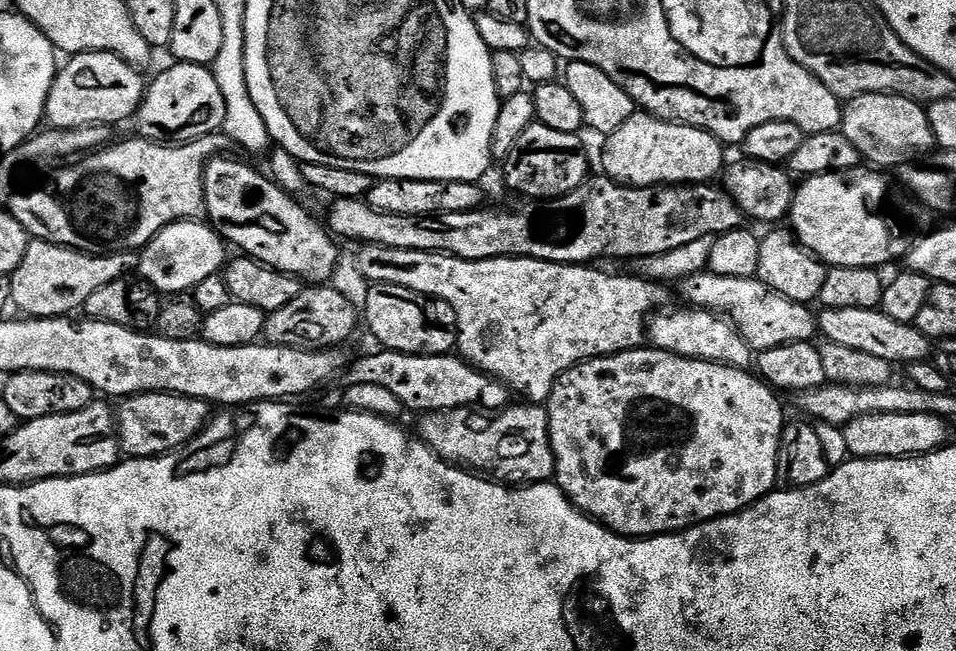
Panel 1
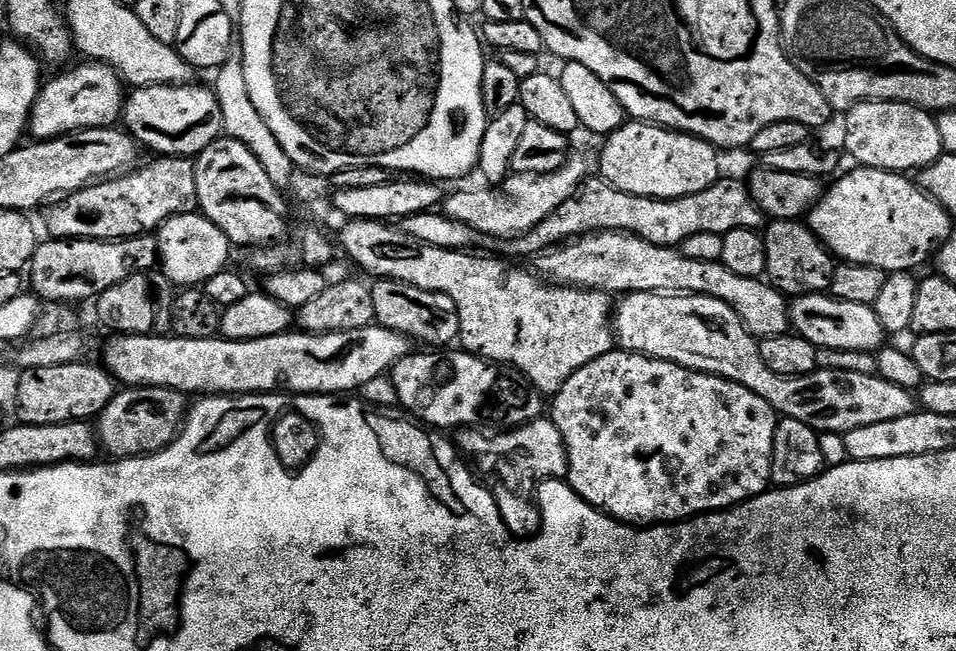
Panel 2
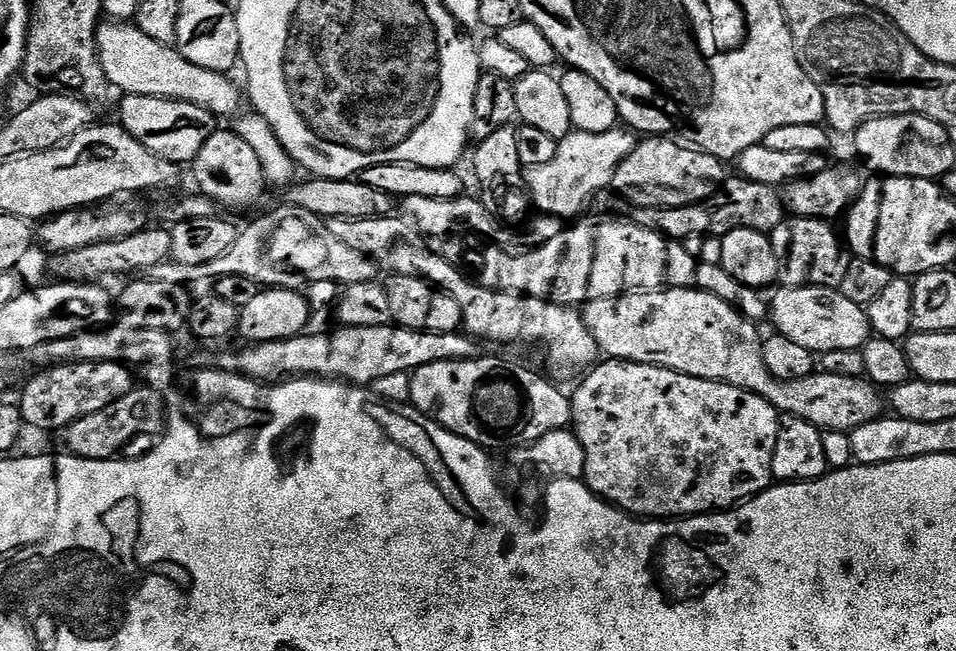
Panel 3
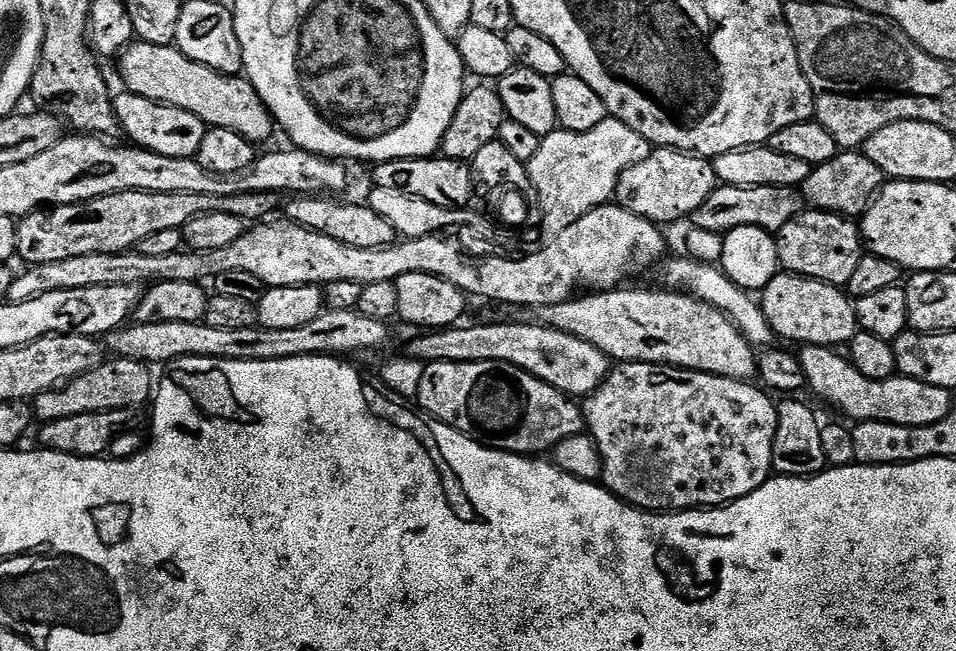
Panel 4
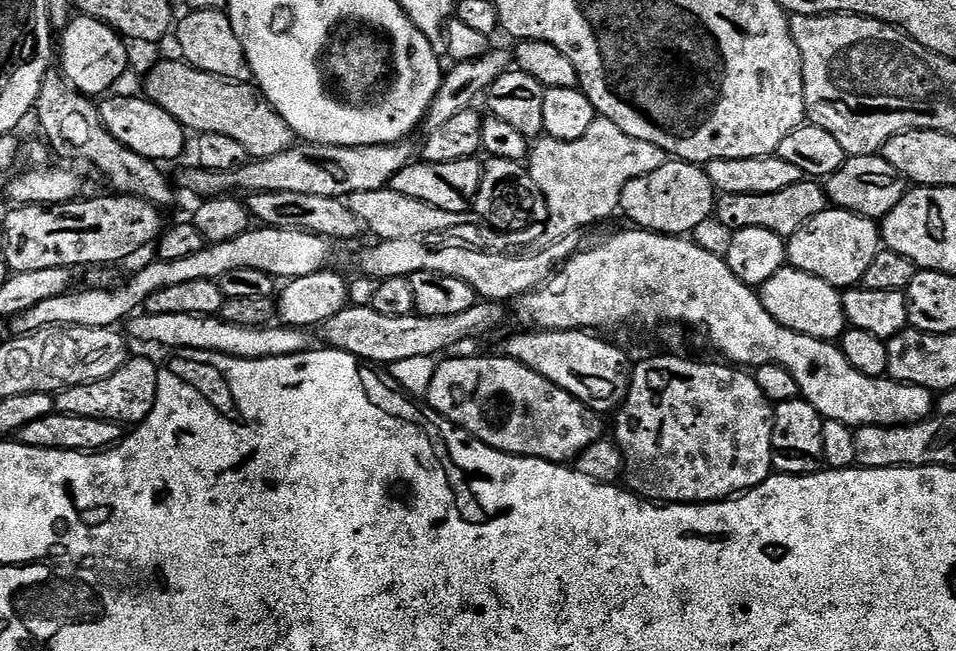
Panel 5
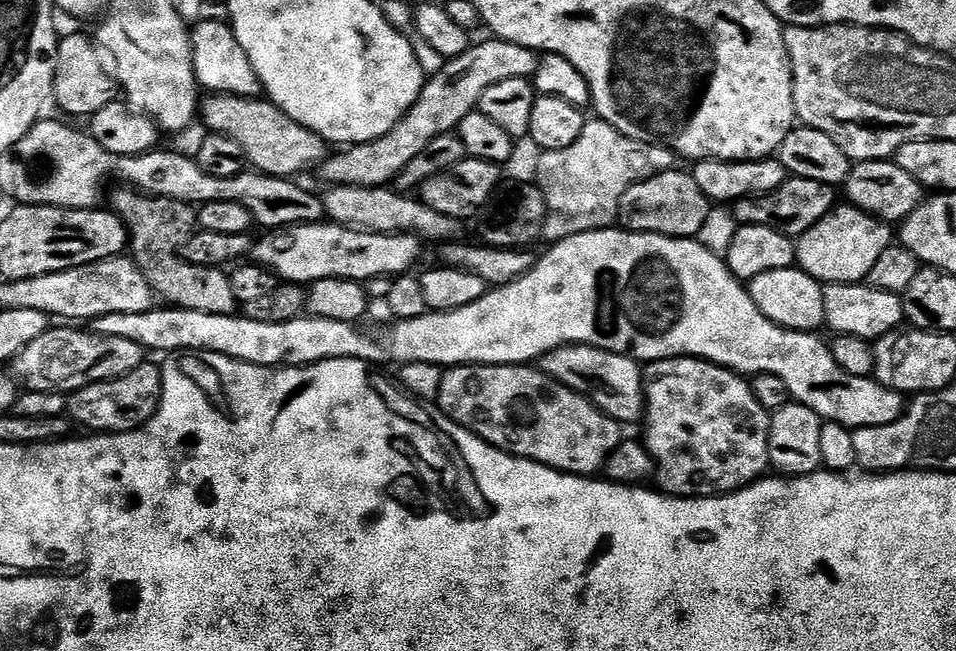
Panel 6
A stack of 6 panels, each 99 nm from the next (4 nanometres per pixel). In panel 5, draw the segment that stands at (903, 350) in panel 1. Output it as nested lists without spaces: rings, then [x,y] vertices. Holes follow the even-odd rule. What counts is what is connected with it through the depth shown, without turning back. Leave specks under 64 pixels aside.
[[[780,268],[778,274],[774,274],[774,278],[759,285],[758,295],[762,306],[768,311],[770,318],[774,318],[774,322],[803,336],[836,342],[849,327],[841,289],[830,286],[830,282],[822,282],[822,278],[814,278],[814,274],[806,274],[797,268]]]

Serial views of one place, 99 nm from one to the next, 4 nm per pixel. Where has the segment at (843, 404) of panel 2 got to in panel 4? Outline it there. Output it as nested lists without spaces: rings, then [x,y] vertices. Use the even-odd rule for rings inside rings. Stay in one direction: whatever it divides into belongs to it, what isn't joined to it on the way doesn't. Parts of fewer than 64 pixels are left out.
[[[628,287],[596,290],[591,294],[583,295],[586,297],[582,300],[573,298],[554,306],[521,308],[518,312],[520,315],[518,320],[522,324],[537,324],[543,328],[553,328],[562,334],[570,334],[574,338],[582,338],[582,342],[590,342],[590,346],[602,350],[602,354],[606,354],[612,362],[663,364],[669,368],[689,368],[692,372],[705,372],[745,382],[757,379],[757,353],[724,312],[719,312],[709,304],[675,290],[646,292],[642,288]]]

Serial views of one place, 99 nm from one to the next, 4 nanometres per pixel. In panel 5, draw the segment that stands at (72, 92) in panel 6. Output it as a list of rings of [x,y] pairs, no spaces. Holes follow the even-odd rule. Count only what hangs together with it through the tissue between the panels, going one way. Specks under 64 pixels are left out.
[[[73,15],[58,36],[59,71],[69,85],[79,90],[83,96],[103,97],[111,93],[115,89],[112,87],[128,72],[127,46],[125,37],[106,22],[93,16]]]

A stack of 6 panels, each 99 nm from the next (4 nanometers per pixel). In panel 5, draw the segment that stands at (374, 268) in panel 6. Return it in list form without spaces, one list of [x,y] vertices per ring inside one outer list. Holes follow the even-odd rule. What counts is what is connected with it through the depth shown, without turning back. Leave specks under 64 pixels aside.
[[[252,226],[230,242],[208,244],[198,254],[190,254],[190,258],[182,258],[179,262],[153,259],[153,264],[146,265],[129,284],[124,284],[121,288],[112,288],[109,292],[104,288],[94,288],[90,292],[80,292],[77,296],[65,294],[58,298],[46,298],[46,302],[38,302],[38,306],[26,310],[21,316],[13,316],[10,321],[10,327],[13,328],[11,331],[27,334],[58,326],[116,328],[119,320],[127,321],[133,313],[147,305],[154,293],[163,288],[199,280],[218,282],[222,274],[230,274],[230,270],[262,270],[267,276],[287,282],[299,276],[325,271],[329,267],[328,259],[332,256],[332,248],[333,241],[327,236],[316,236],[312,232],[293,228]]]

